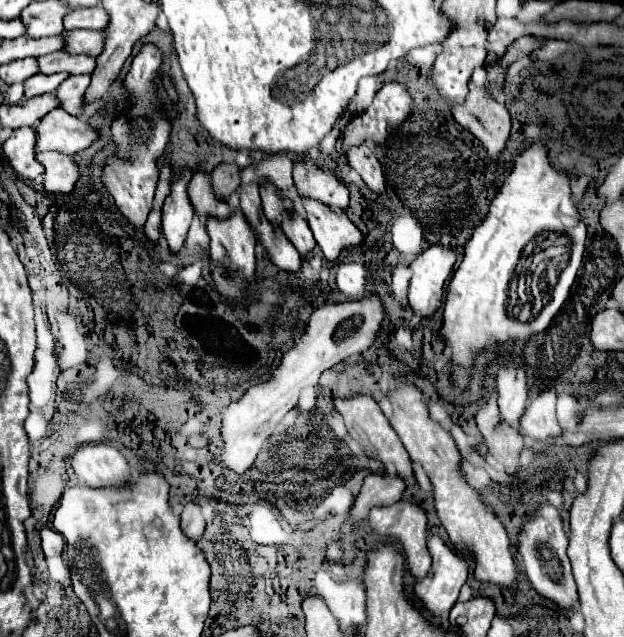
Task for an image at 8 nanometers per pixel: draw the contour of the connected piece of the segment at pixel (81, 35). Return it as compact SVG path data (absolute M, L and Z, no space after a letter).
M75 30L71 32L71 42L67 42L65 50L75 54L91 54L99 56L105 48L105 32L103 30Z

